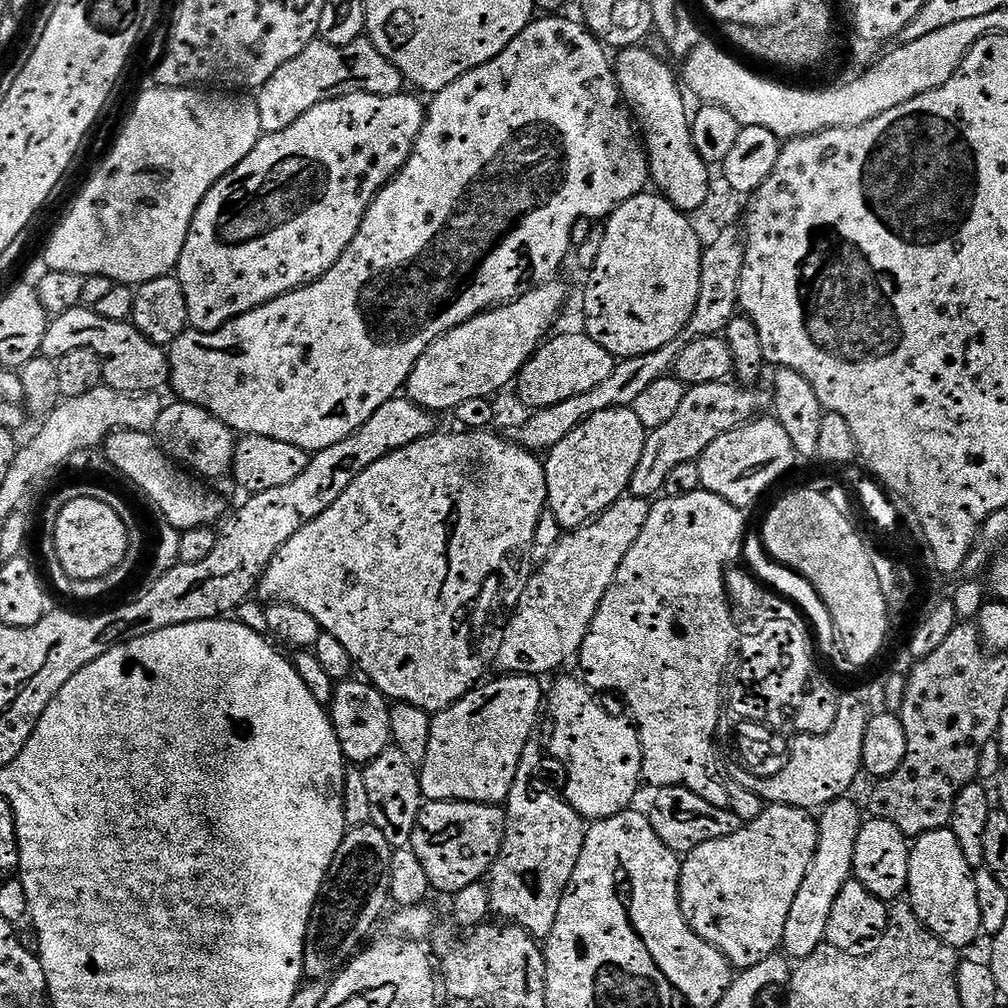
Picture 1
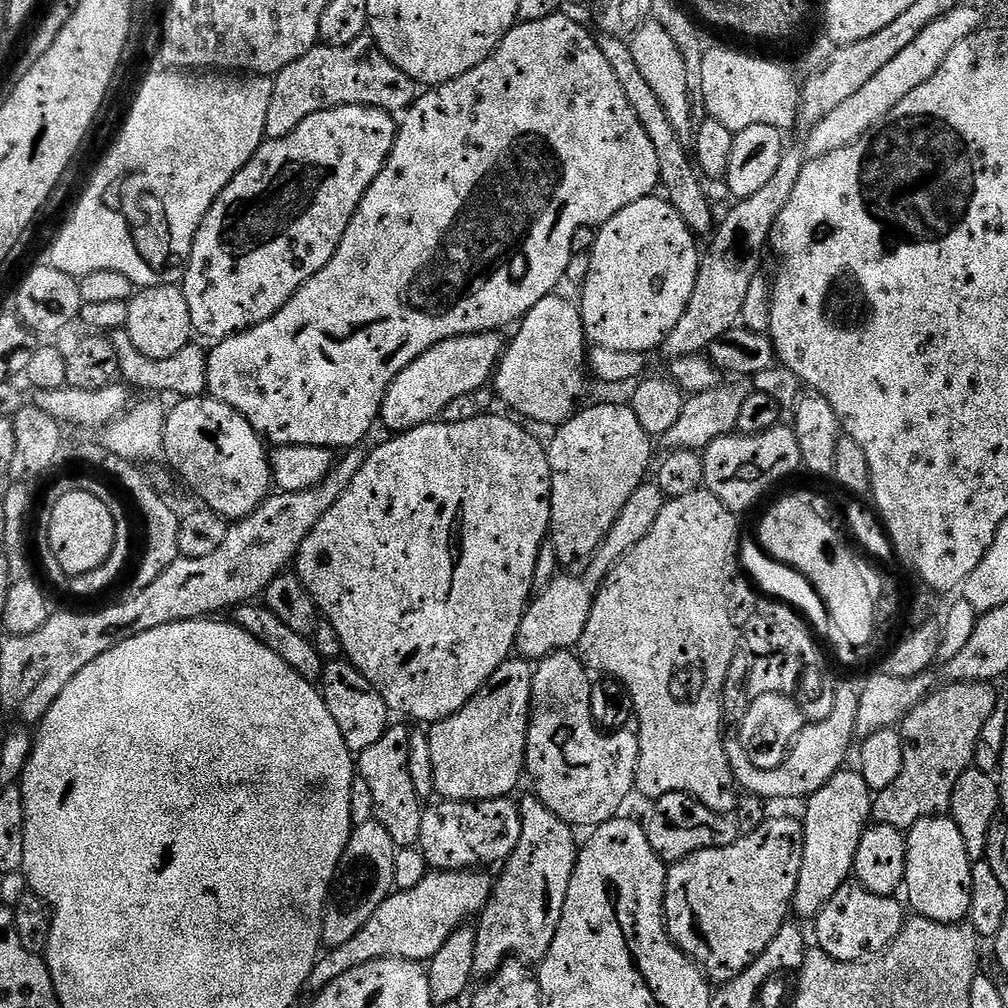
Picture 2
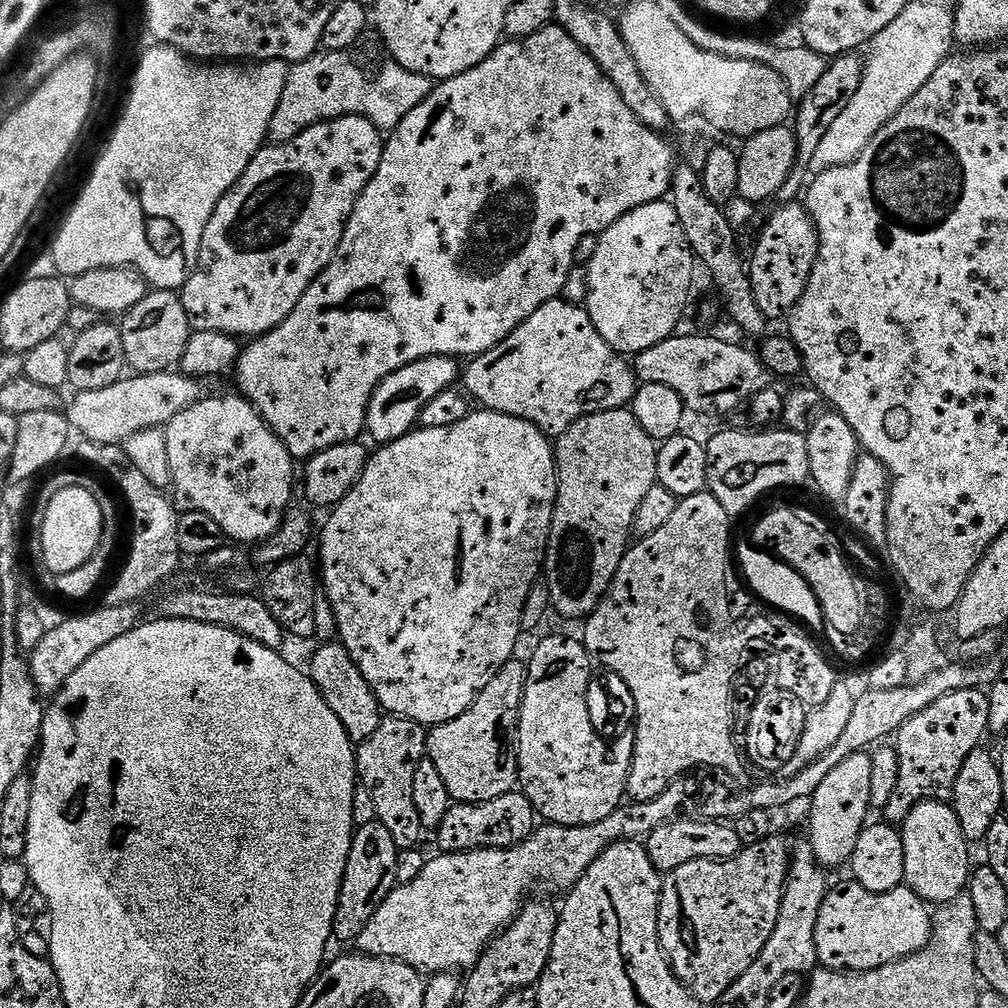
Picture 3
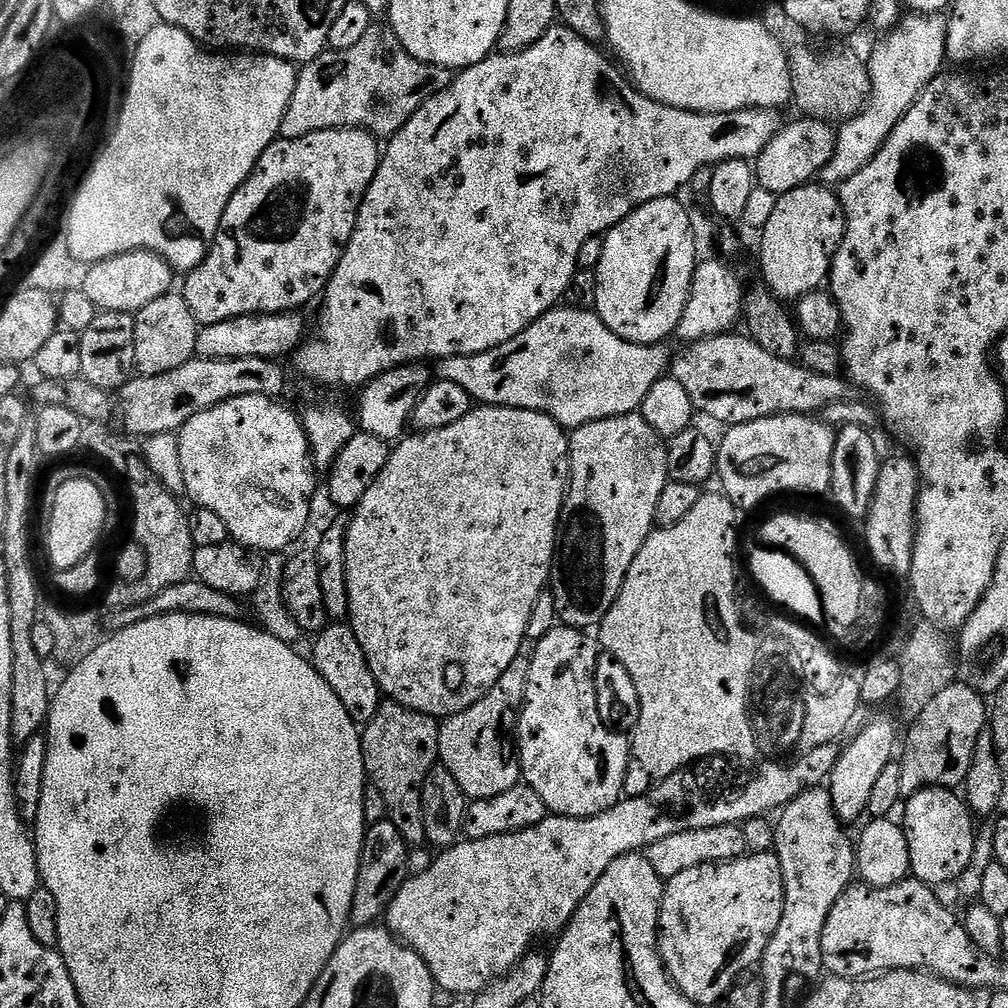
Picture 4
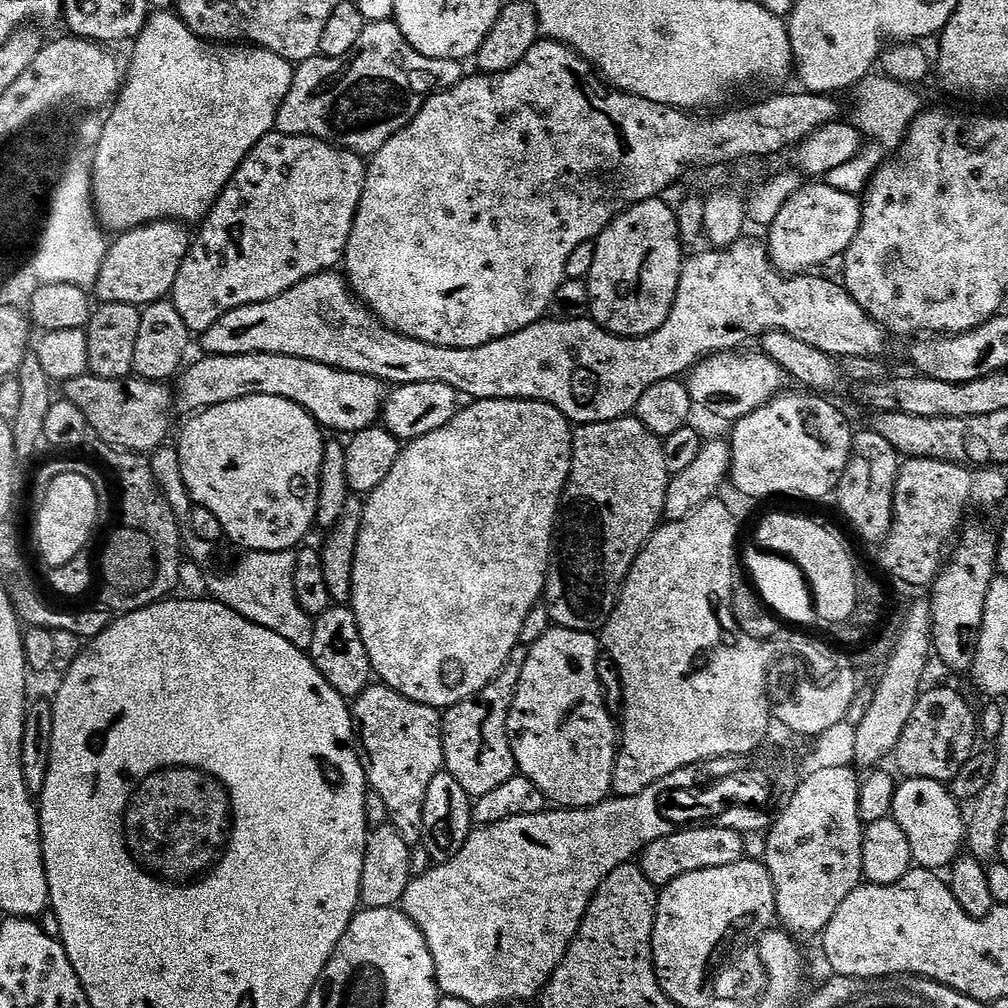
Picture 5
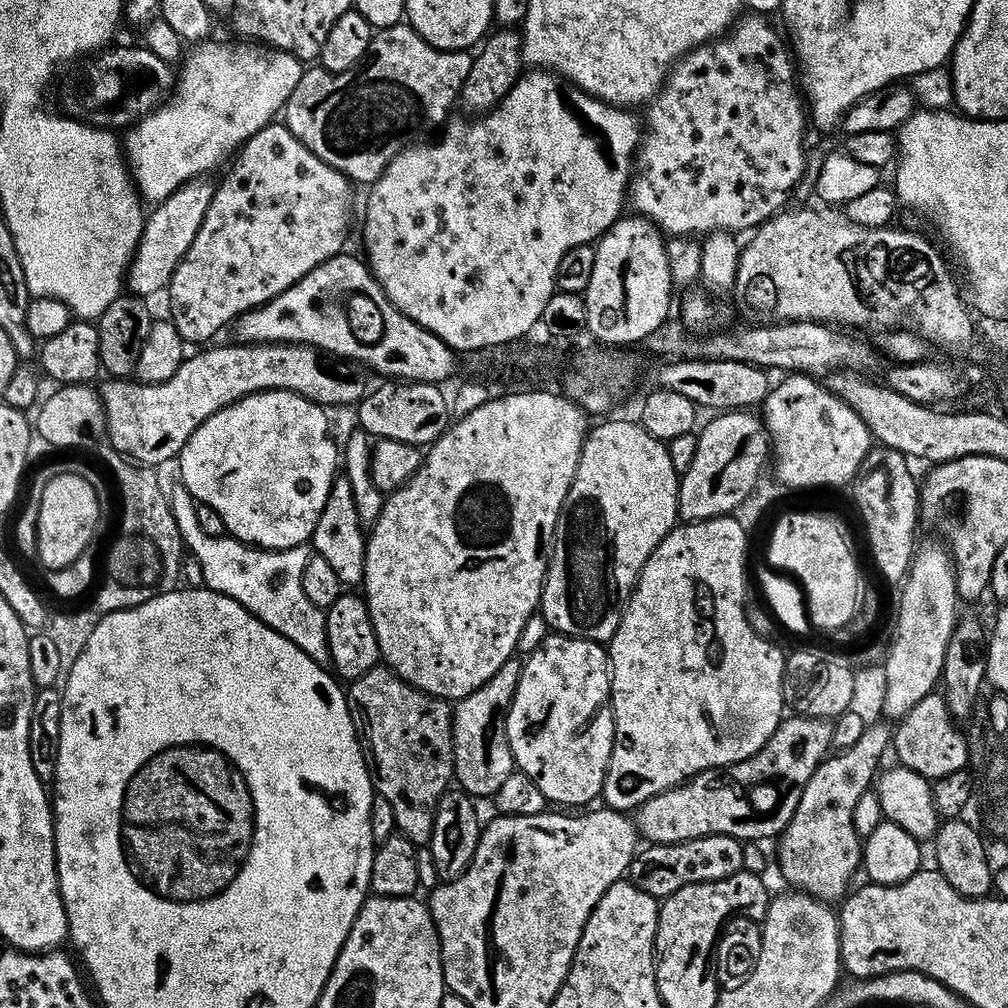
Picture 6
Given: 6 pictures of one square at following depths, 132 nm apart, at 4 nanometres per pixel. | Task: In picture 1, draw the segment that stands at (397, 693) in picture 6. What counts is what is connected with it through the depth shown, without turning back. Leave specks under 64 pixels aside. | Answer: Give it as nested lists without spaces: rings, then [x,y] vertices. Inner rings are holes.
[[[394,746],[388,747],[378,758],[374,758],[369,764],[363,765],[364,772],[364,796],[368,799],[368,812],[370,823],[378,830],[382,830],[382,835],[386,837],[386,842],[395,849],[407,849],[412,842],[414,826],[418,822],[418,814],[422,797],[420,794],[420,778],[417,769],[402,755],[402,750]]]

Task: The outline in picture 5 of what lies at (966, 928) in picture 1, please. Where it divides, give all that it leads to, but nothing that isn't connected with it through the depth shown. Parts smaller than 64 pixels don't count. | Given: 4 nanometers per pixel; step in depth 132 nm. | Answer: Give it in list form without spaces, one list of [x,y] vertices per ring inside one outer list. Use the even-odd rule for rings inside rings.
[[[930,778],[901,779],[896,786],[894,806],[891,819],[902,826],[902,834],[906,834],[906,842],[910,842],[910,854],[913,861],[921,868],[929,870],[951,869],[952,863],[959,858],[966,848],[966,816],[960,813],[960,804],[952,797],[952,792],[947,783],[942,780]]]

